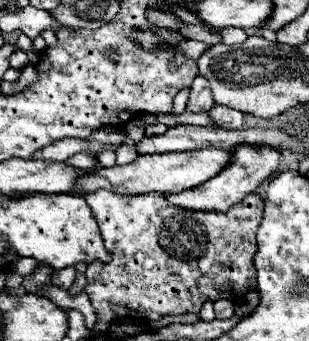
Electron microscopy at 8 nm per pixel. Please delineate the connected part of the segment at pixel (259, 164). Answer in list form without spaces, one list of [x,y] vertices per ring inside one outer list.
[[[240,144],[236,146],[236,152],[228,164],[228,168],[224,168],[218,176],[210,178],[208,182],[184,190],[180,194],[162,194],[168,202],[172,202],[174,206],[180,208],[188,208],[188,210],[202,210],[202,212],[226,212],[230,206],[238,204],[244,196],[252,194],[266,178],[270,178],[280,164],[280,152],[270,148],[270,146],[254,146],[254,144]]]

